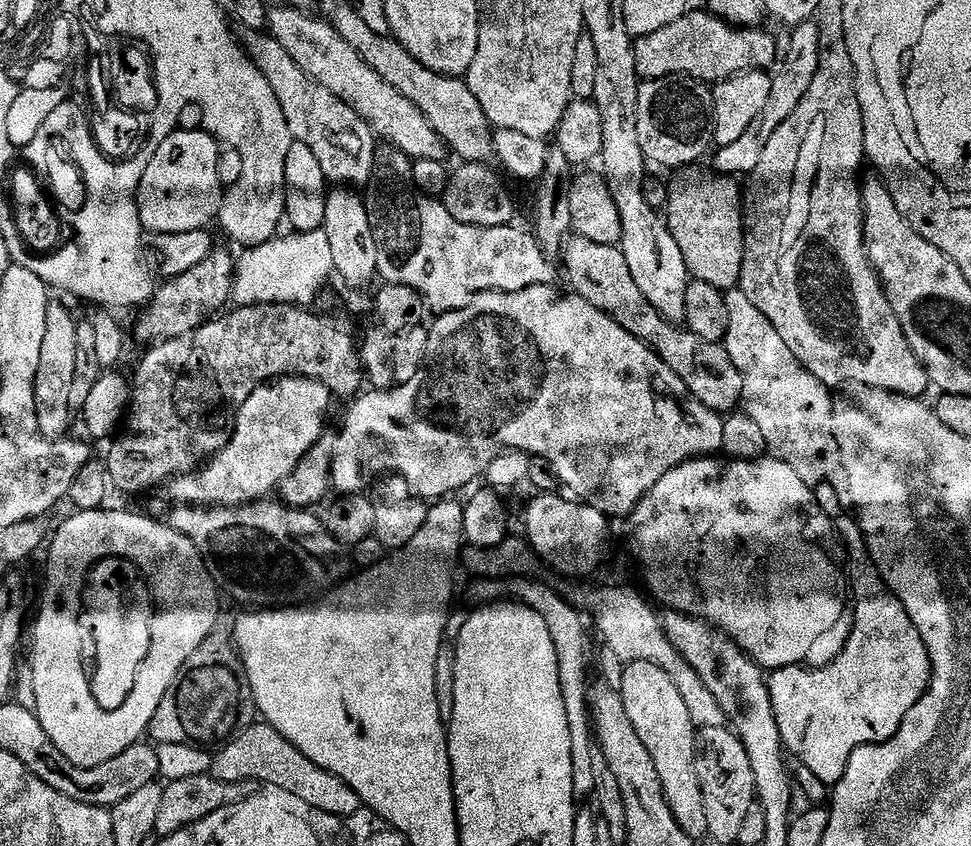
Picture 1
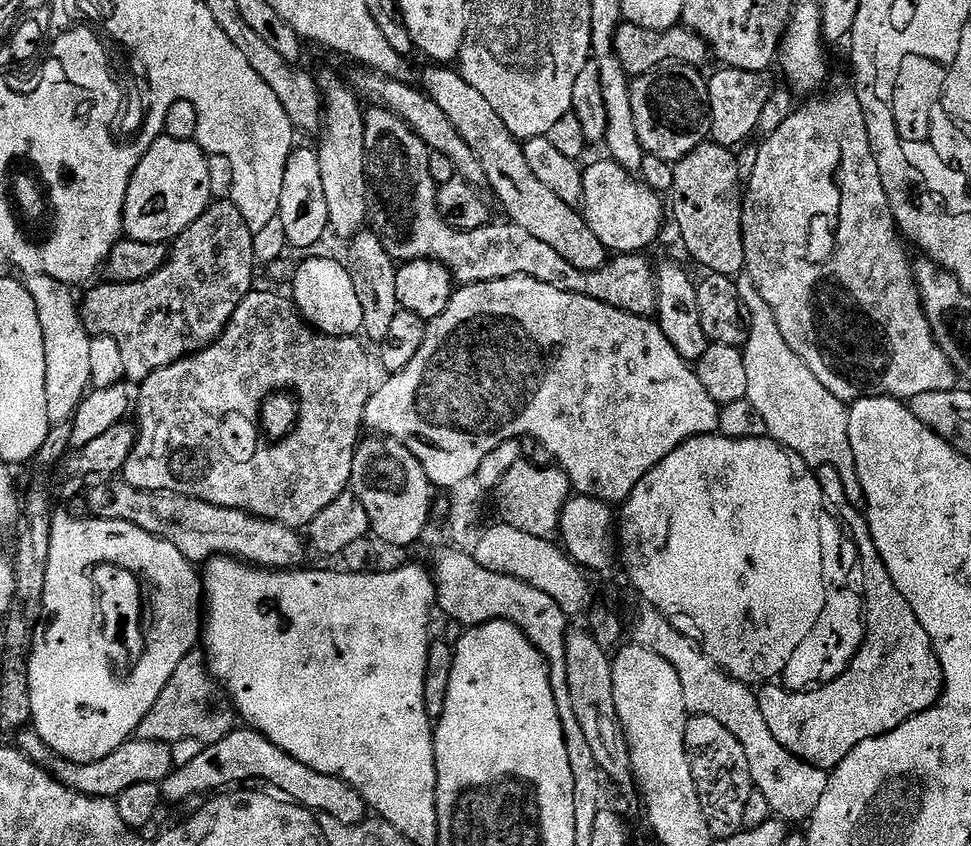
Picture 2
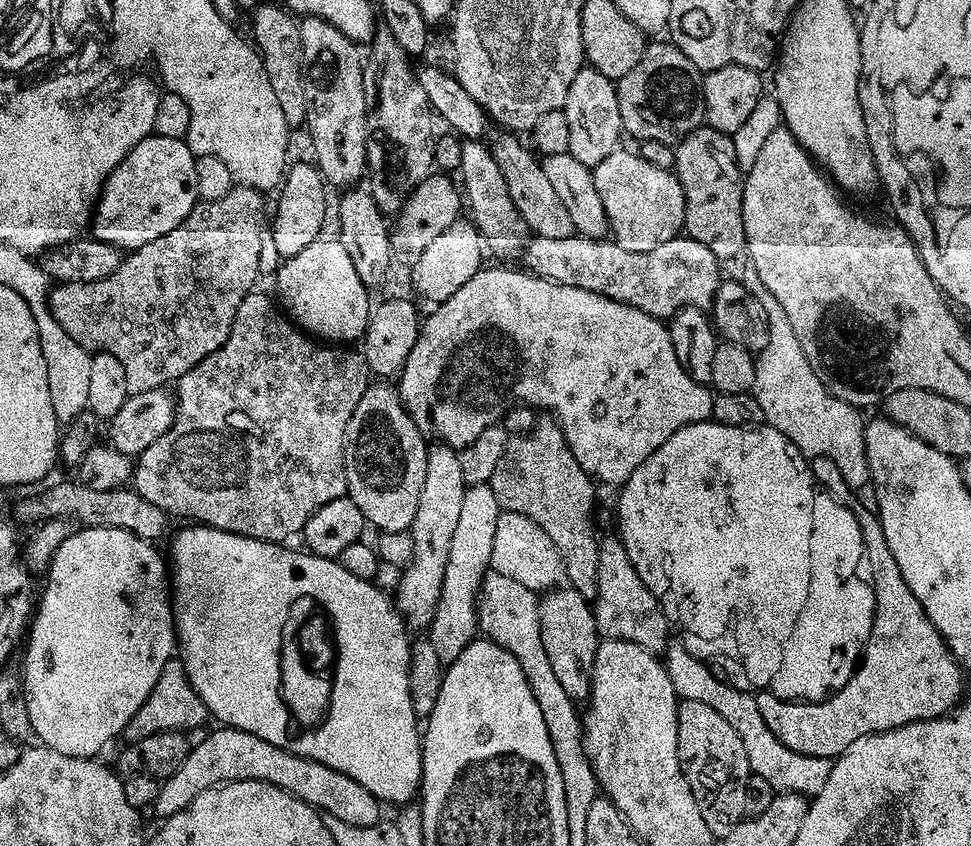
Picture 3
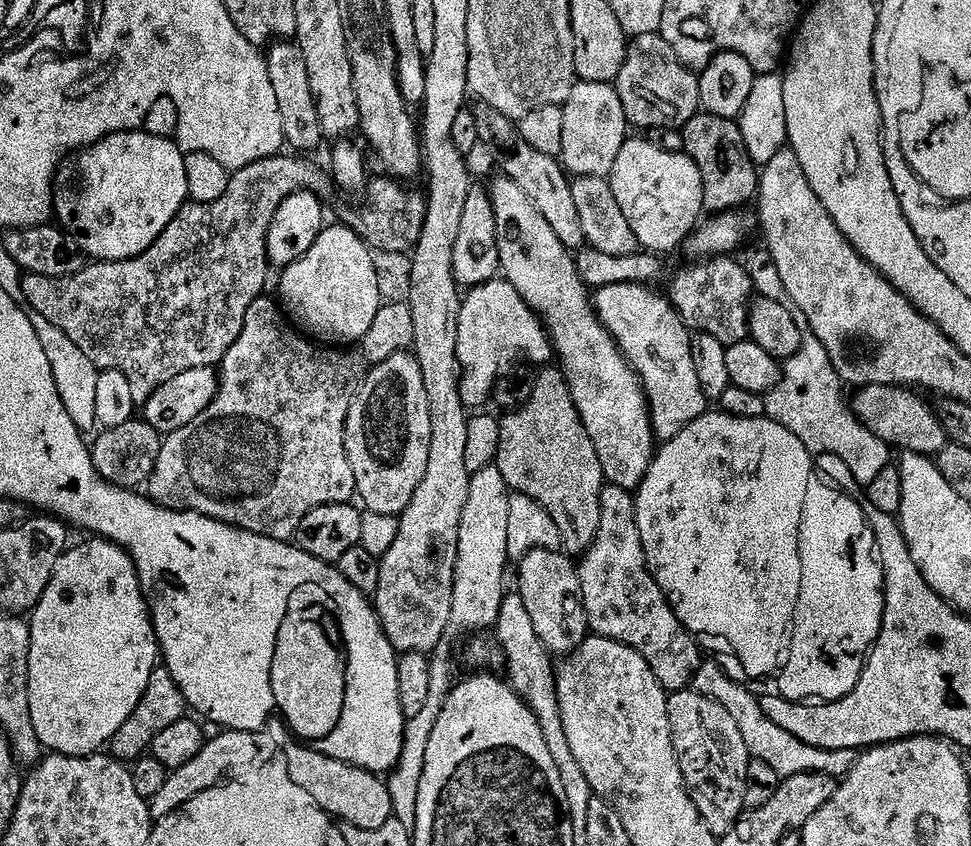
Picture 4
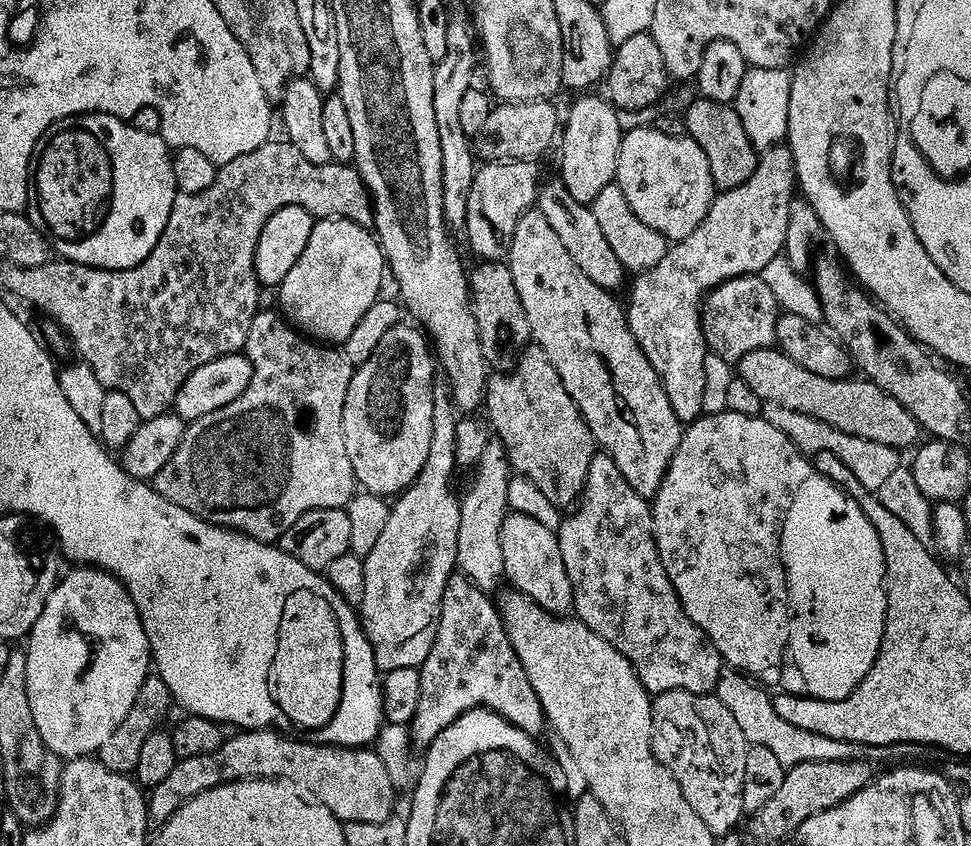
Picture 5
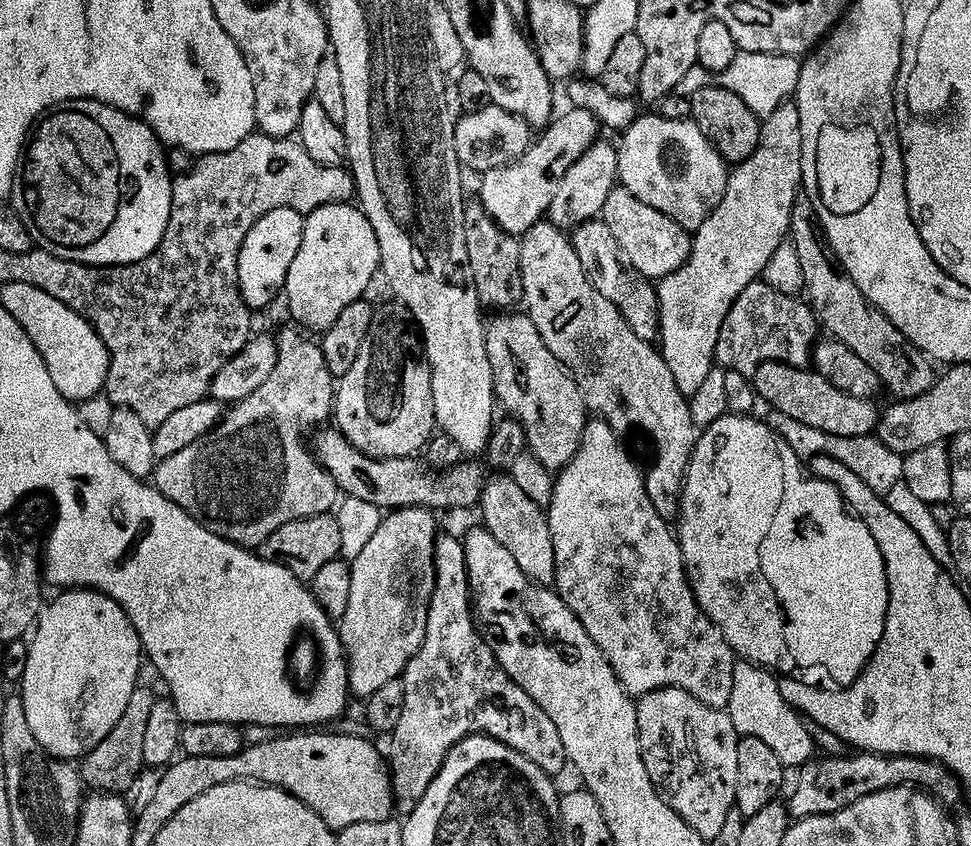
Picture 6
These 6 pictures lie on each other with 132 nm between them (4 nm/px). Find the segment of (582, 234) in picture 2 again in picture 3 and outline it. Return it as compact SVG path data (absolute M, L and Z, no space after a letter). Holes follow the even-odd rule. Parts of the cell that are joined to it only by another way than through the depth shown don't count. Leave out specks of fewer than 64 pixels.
M500 134L496 141L491 141L490 147L498 162L498 170L502 170L502 178L506 178L506 186L510 186L510 196L520 217L524 219L529 233L533 237L541 236L551 240L566 240L577 235L574 218L570 218L570 210L566 210L566 202L554 190L550 178L546 178L546 170L541 157L527 143L523 144L516 134Z

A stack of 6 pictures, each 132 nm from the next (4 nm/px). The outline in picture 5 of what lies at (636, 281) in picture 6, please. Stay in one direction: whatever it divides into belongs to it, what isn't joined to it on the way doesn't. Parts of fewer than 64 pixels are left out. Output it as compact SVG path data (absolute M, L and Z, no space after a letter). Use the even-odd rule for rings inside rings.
M555 179L549 184L541 183L539 185L539 212L544 215L546 222L550 222L550 226L554 226L554 234L558 234L562 246L566 246L566 250L570 250L570 258L574 258L574 262L578 262L582 274L586 274L586 278L590 278L590 282L602 286L607 292L619 293L618 290L626 279L626 273L622 262L618 262L618 254L614 254L610 242L606 242L606 234L602 234L602 226L598 226L598 218L594 218L589 205L578 202L578 198L574 198L574 194L570 194L570 190L566 190L563 179Z

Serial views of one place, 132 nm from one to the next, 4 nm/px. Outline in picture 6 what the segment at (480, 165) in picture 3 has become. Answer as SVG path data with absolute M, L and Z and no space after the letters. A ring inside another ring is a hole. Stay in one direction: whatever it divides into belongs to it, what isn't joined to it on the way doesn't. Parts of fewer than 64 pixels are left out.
M550 222L535 224L522 237L520 246L523 303L528 304L527 316L534 322L534 326L538 326L538 334L542 334L542 342L550 346L550 354L561 360L576 379L584 401L588 404L589 413L606 421L617 434L625 434L631 428L637 428L656 443L656 461L652 469L647 469L646 490L650 494L650 502L654 502L654 510L658 510L661 518L675 521L680 514L684 479L698 439L696 423L694 418L690 418L689 397L678 390L678 382L674 382L674 374L670 374L670 366L666 366L659 347L638 338L638 334L626 326L626 318L622 318L618 309L610 306L610 302L606 302L606 298L594 290L590 278L586 278L586 270L582 270L582 262L578 262L578 254L571 239L561 229L555 228Z

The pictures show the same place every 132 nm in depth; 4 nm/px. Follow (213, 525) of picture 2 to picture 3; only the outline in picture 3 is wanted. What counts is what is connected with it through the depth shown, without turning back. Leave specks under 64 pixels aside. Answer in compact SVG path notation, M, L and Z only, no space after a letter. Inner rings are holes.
M56 484L33 500L18 501L14 520L20 526L39 526L50 520L67 520L84 528L126 530L149 542L160 542L167 534L170 523L168 513L158 510L158 506L150 506L150 502L146 502L146 498L142 498L131 487L106 490L102 486L87 488L84 484Z

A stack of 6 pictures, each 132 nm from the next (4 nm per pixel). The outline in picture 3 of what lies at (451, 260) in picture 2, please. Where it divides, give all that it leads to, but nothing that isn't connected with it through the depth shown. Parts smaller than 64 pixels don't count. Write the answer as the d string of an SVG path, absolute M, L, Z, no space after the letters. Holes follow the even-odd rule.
M380 26L376 29L376 35L370 41L372 53L367 53L364 62L364 85L366 86L366 102L368 103L368 172L372 185L370 191L378 202L380 211L385 217L392 218L404 208L408 197L433 175L436 168L436 132L437 117L432 110L430 98L426 98L426 90L422 90L422 84L414 67L413 61L402 50L400 40L392 33L391 27ZM579 234L566 240L537 236L527 245L522 260L542 280L602 294L665 322L671 322L687 308L711 309L722 283L722 261L710 254L702 242L687 238L665 242L658 246L658 250L650 250L646 254L634 254L630 250L622 250L622 246L611 239L585 240Z

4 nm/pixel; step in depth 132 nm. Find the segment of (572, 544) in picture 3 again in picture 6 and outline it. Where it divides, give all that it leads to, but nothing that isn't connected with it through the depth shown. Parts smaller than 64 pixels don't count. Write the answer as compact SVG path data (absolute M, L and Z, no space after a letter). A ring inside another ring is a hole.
M496 314L496 316L487 321L484 330L484 341L486 342L486 354L490 354L490 370L494 374L494 386L496 387L496 398L501 409L504 408L511 419L517 420L519 424L526 430L528 435L528 452L538 462L542 462L542 466L546 466L549 472L556 474L560 469L565 468L568 463L574 458L574 454L578 454L578 446L582 446L582 434L586 430L590 413L588 411L588 404L584 401L582 390L576 384L576 379L572 373L564 367L564 364L558 358L554 358L554 354L550 354L550 346L546 346L546 342L542 342L542 334L538 334L538 326L534 326L534 322L527 314L520 314L520 316L510 316L514 314Z

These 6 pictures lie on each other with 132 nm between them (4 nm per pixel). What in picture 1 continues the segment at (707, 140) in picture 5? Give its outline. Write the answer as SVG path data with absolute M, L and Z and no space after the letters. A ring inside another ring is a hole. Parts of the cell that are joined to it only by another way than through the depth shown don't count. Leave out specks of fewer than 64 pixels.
M689 166L683 170L677 171L673 180L668 184L668 207L666 209L666 223L674 242L678 242L678 250L682 250L682 258L686 258L688 275L692 280L701 280L710 282L710 286L721 290L732 290L739 285L740 275L742 274L742 258L744 257L744 198L742 195L742 184L739 179L731 176L725 176L715 170L703 172L700 166Z

